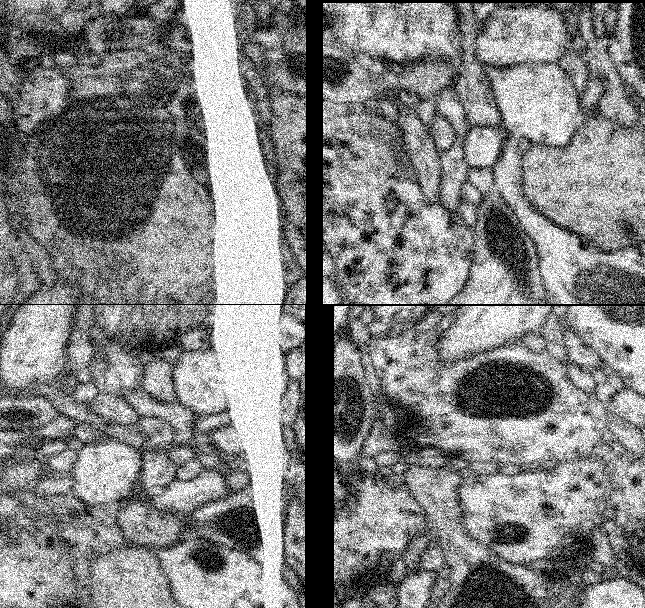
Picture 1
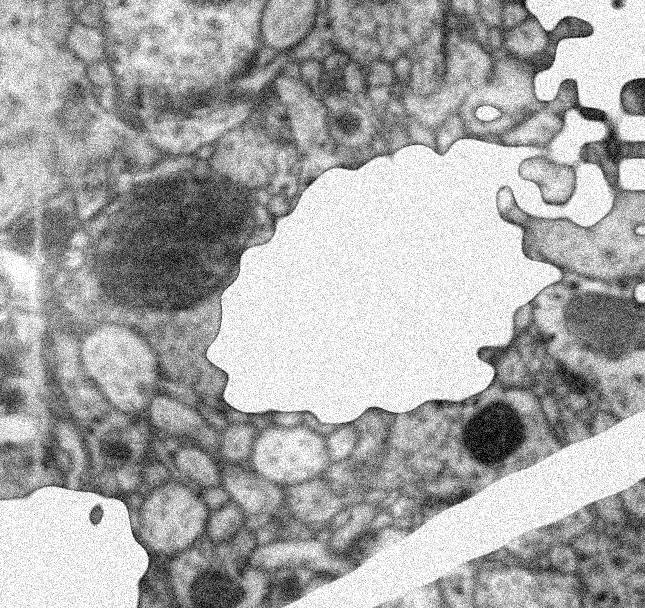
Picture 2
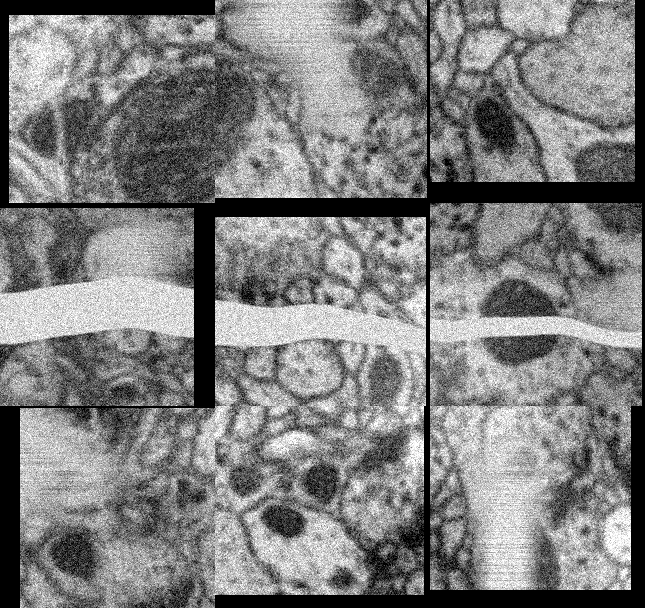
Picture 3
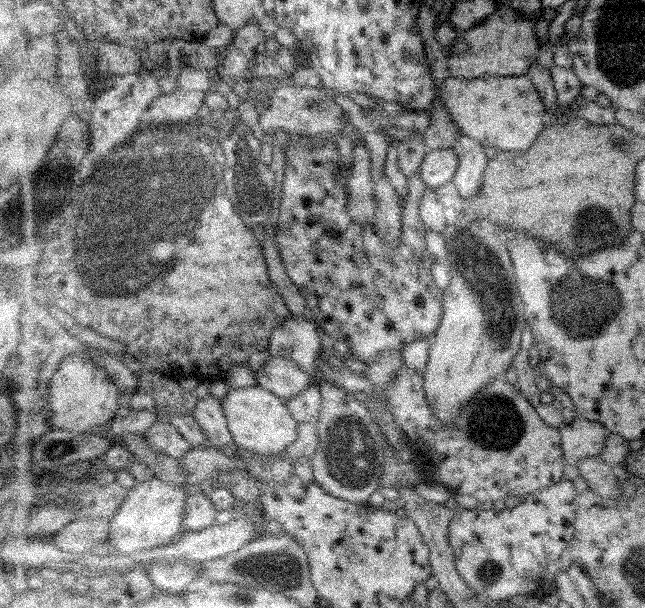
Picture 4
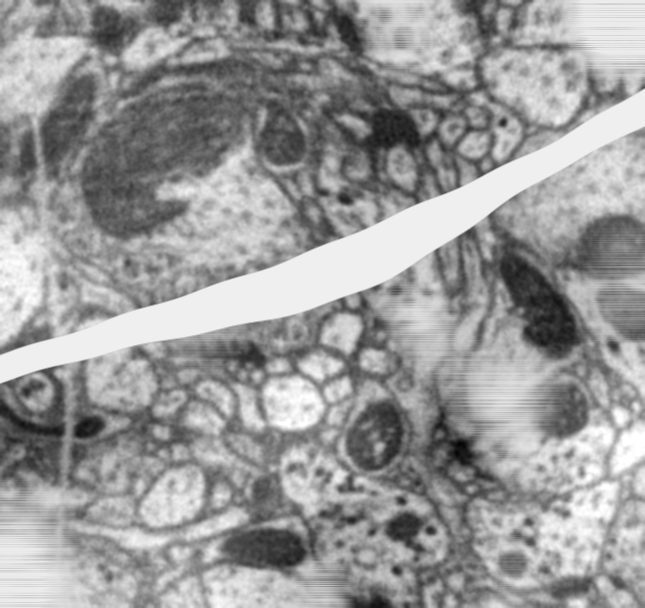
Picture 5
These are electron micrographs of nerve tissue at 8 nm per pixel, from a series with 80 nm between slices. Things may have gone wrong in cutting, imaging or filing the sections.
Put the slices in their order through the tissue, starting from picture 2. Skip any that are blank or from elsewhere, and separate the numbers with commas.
2, 3, 1, 4, 5

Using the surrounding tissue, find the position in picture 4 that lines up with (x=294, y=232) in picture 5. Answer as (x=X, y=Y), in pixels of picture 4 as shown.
(x=259, y=290)

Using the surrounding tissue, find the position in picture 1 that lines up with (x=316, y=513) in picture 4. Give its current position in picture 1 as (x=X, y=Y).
(x=290, y=468)

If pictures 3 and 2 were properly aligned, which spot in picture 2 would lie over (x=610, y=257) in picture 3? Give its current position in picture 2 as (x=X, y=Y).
(x=579, y=371)

